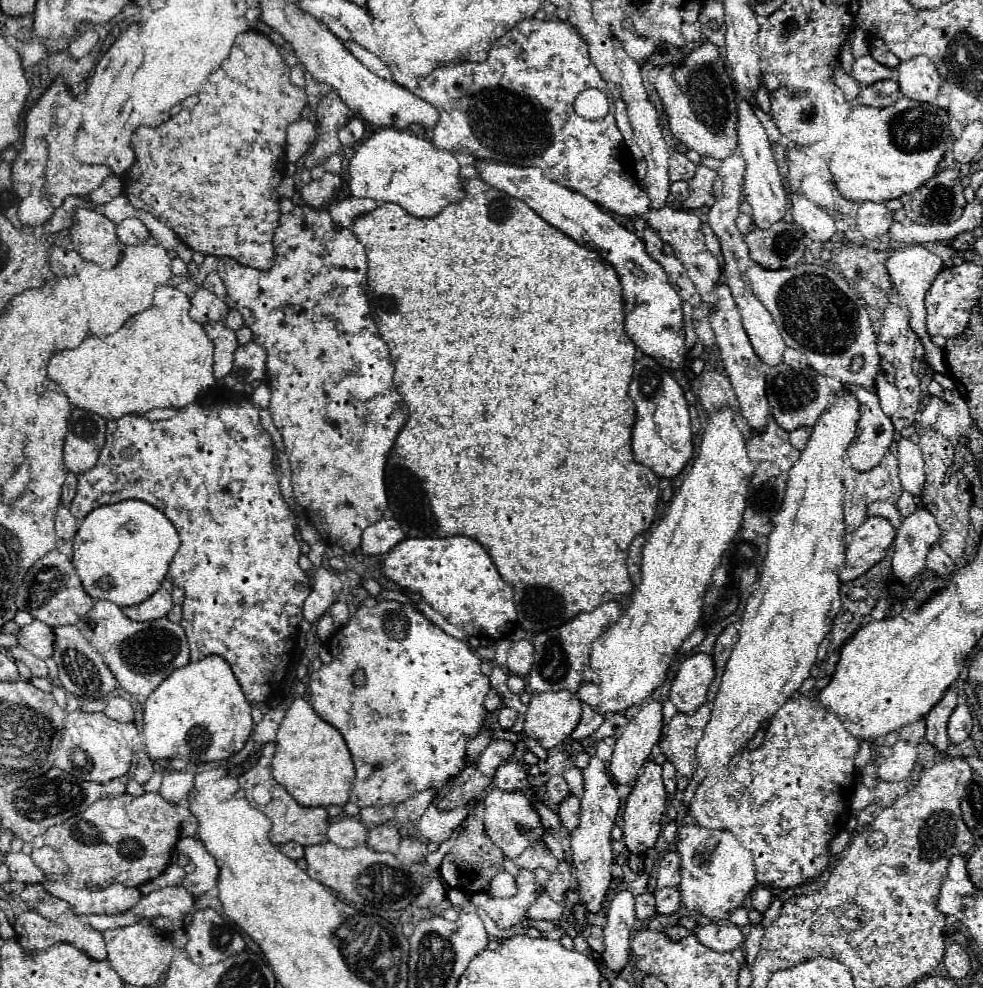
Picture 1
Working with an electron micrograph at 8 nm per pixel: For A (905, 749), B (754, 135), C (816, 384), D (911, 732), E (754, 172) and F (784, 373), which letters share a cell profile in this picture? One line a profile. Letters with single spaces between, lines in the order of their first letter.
A
B E
C F
D

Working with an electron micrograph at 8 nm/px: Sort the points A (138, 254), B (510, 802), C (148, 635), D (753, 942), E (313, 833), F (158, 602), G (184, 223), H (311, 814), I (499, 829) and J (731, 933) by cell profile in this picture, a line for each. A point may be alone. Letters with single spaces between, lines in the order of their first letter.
A
B I
C
D
E H
F
G
J

